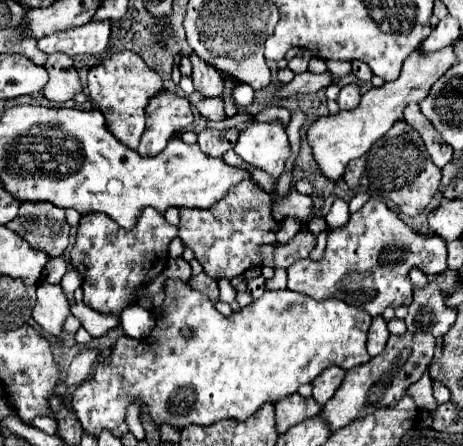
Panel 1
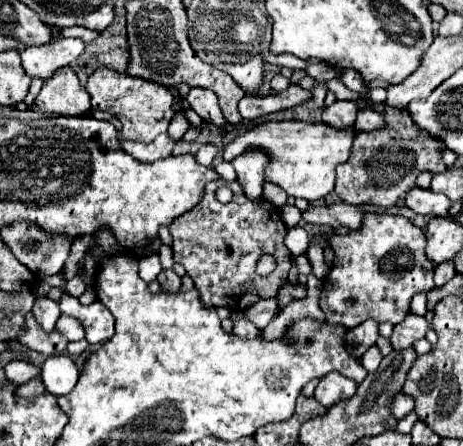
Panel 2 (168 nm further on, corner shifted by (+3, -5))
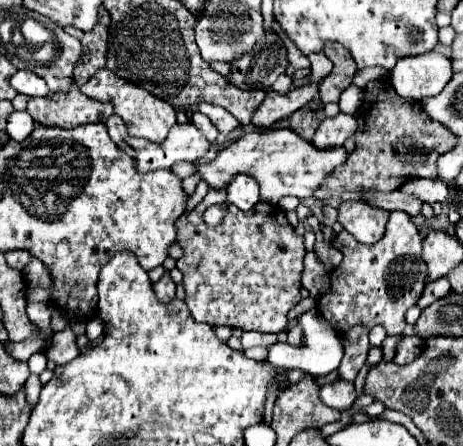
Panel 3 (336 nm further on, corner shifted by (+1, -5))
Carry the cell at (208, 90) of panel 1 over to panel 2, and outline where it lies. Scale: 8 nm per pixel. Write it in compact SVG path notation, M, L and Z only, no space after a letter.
M193 87L187 95L187 101L191 105L191 109L203 117L203 121L215 123L215 125L225 125L225 117L219 109L219 101L217 95L213 95L209 89L201 89L201 87Z

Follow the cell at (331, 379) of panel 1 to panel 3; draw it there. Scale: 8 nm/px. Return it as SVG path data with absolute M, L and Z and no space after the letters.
M341 379L333 385L323 385L319 397L327 407L345 411L345 409L351 409L351 405L355 401L355 387L353 387L353 383Z

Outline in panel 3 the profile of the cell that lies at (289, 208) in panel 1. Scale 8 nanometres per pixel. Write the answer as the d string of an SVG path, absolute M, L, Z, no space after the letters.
M345 201L339 207L339 223L343 229L365 245L373 245L385 235L387 219L387 211L373 209L363 201Z

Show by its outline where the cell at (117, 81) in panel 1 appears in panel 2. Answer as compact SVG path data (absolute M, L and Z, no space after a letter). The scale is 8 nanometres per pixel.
M99 67L89 77L85 89L91 95L91 109L109 111L115 119L119 119L121 135L129 141L151 143L159 133L167 131L169 121L173 117L171 91L159 83L143 81L141 77L131 77L127 73L119 73L109 67Z

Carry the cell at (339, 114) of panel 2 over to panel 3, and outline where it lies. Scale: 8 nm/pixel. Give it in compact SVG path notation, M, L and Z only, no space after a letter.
M339 113L333 119L325 119L321 121L321 125L317 127L311 143L317 149L333 149L333 147L343 147L343 143L353 137L357 129L357 121L353 115L345 115Z

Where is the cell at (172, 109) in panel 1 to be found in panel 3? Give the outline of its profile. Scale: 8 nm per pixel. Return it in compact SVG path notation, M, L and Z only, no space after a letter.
M195 111L193 113L193 121L191 123L195 123L195 127L213 143L215 139L217 139L217 135L219 135L219 131L215 129L215 125L203 115L203 113L199 113L199 111Z

